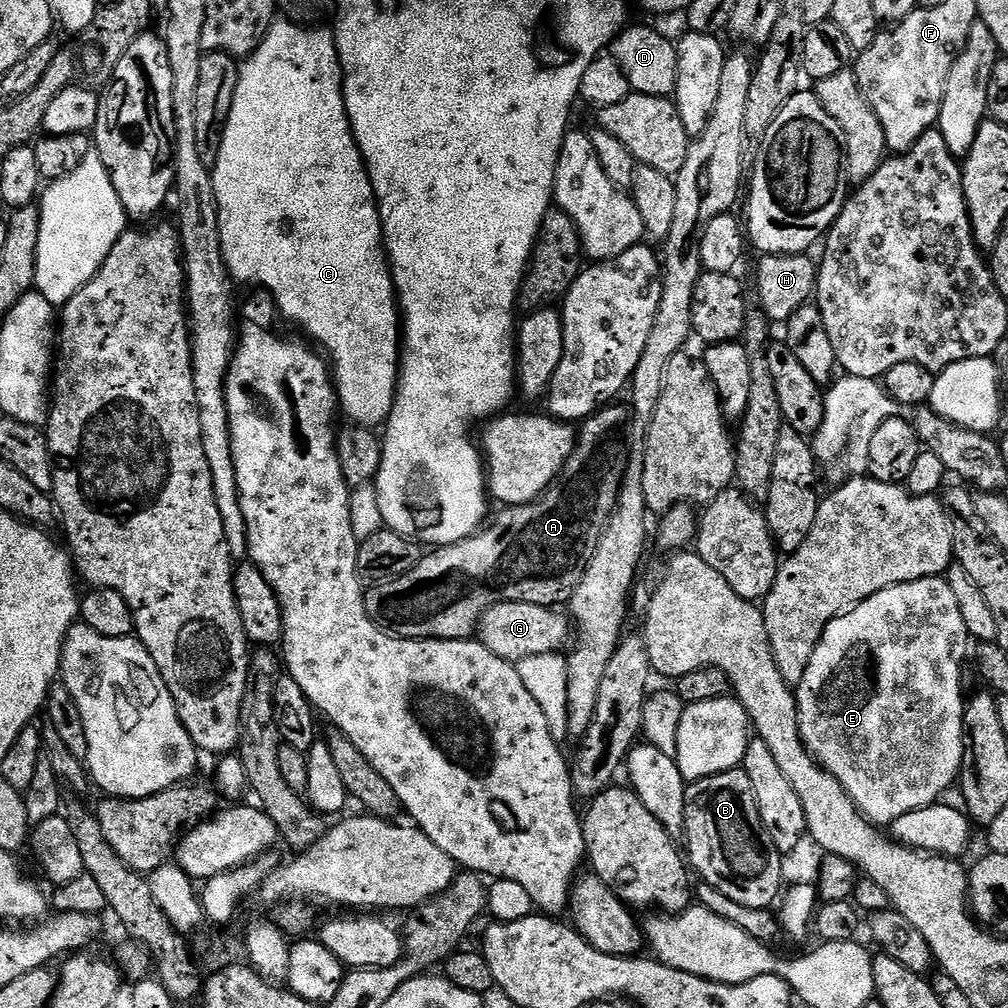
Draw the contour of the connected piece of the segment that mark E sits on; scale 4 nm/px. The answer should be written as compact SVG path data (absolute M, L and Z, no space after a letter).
M931 576L914 582L906 582L898 586L890 586L886 590L878 590L861 604L855 604L848 611L835 616L826 626L810 662L806 666L806 674L795 685L796 709L798 710L798 726L800 736L808 748L808 753L815 758L844 788L844 792L856 803L856 809L877 826L891 826L902 814L910 814L910 810L925 808L937 803L948 787L957 783L964 753L964 659L969 659L970 637L966 630L966 622L962 622L962 613L958 611L958 601L954 599L954 590L950 590L947 579Z

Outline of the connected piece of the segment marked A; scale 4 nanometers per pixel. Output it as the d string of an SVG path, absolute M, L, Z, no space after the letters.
M613 402L579 425L576 448L555 482L529 504L501 507L487 526L462 542L445 544L421 555L418 566L384 584L369 587L364 594L368 617L391 635L406 640L467 640L477 635L482 614L502 602L530 602L538 606L567 605L586 574L592 552L598 550L604 528L616 508L624 465L628 462L630 412Z

